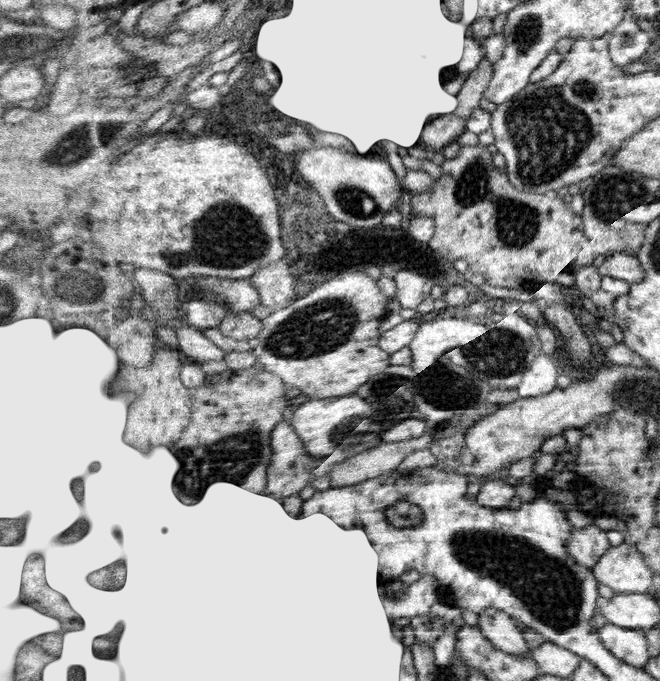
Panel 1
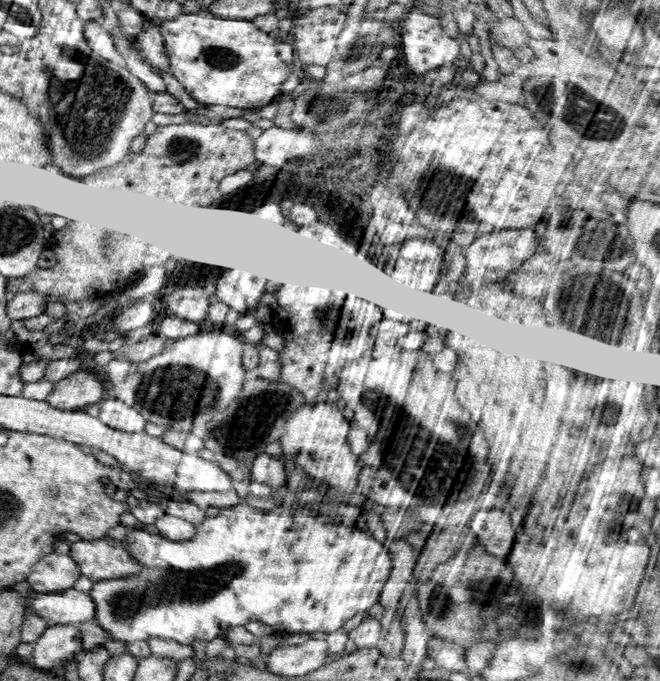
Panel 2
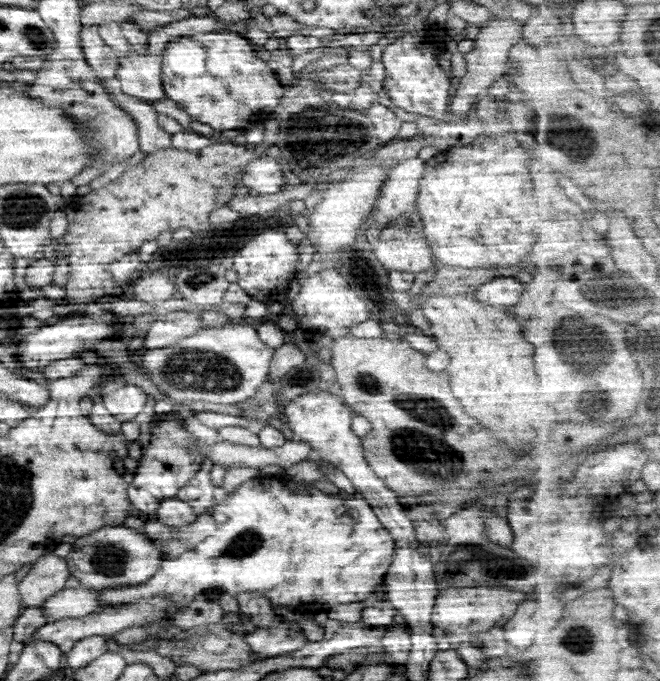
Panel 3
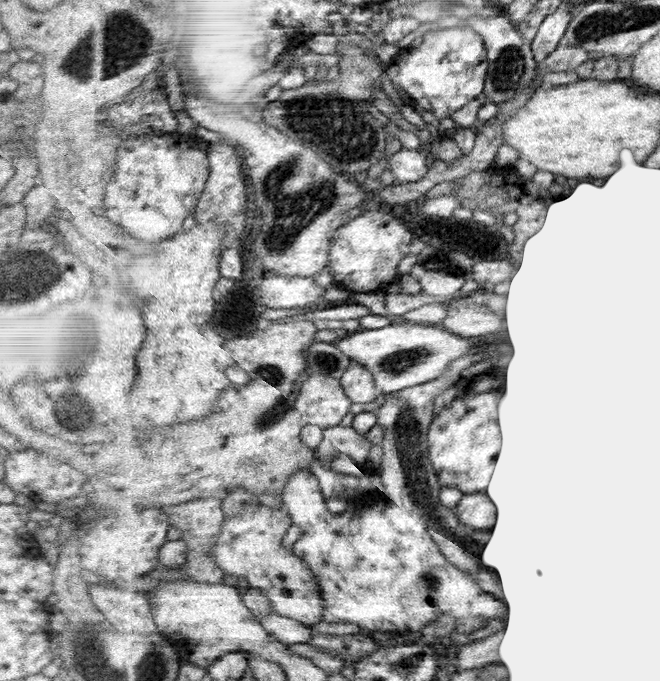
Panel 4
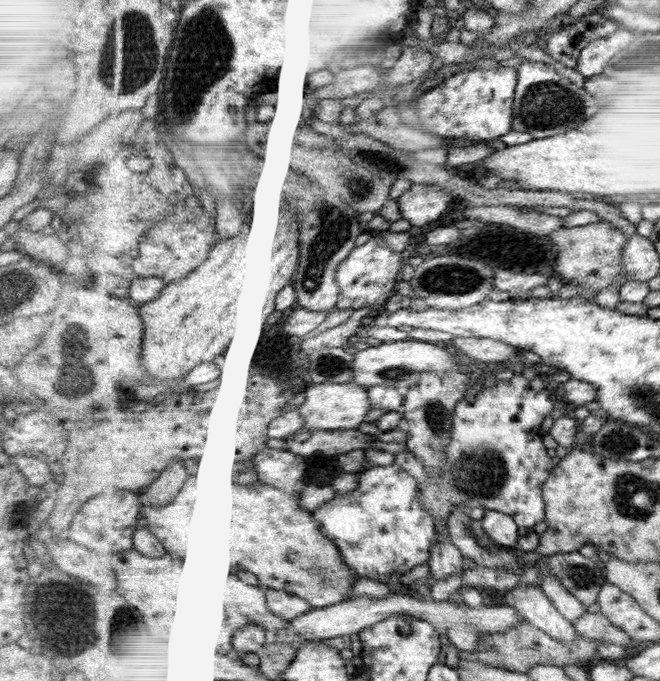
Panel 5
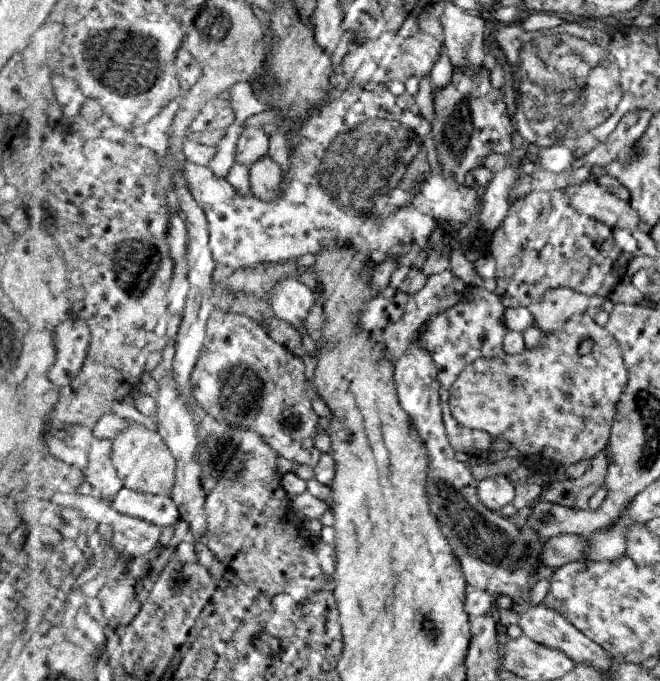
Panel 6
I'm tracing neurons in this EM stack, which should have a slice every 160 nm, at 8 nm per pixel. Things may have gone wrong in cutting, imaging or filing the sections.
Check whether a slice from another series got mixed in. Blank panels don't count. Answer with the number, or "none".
6

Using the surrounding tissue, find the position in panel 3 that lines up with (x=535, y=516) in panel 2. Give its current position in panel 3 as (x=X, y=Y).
(x=529, y=502)

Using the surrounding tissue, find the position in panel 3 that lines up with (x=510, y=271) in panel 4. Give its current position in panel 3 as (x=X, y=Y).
(x=137, y=284)

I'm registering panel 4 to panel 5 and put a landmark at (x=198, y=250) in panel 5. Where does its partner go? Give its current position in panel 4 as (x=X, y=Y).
(x=170, y=207)

